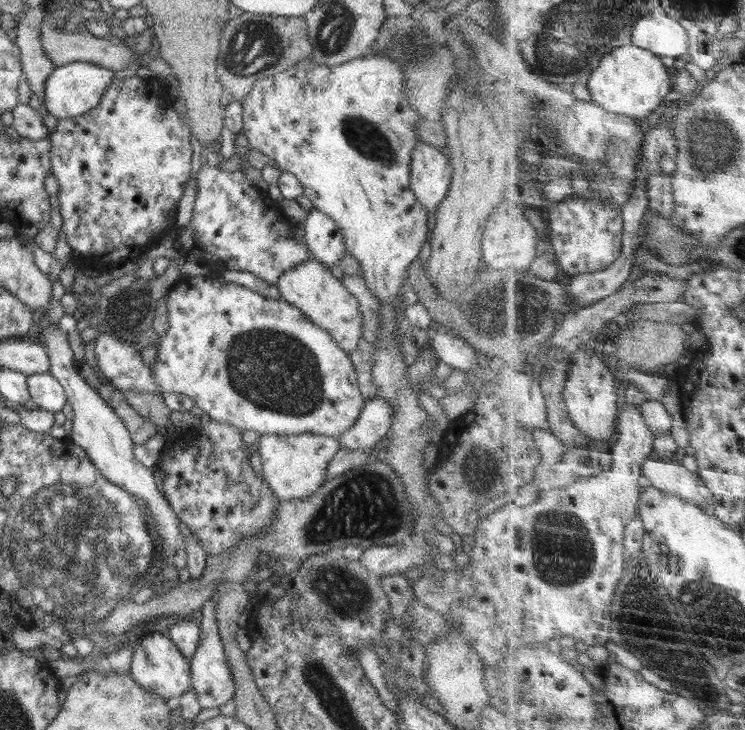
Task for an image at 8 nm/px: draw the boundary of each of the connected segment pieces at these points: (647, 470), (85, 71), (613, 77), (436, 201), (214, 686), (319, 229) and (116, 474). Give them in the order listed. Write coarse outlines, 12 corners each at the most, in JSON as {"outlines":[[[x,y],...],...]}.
{"outlines":[[[653,455],[643,471],[652,486],[703,508],[714,491],[699,471]],[[89,62],[56,67],[42,108],[59,121],[100,104],[115,71]],[[614,49],[590,75],[593,101],[646,121],[672,90],[653,50]],[[418,138],[410,189],[433,217],[451,184],[451,161]],[[215,596],[201,608],[200,643],[189,661],[202,709],[234,696],[234,675],[215,618]],[[312,208],[304,239],[329,269],[346,253],[341,228]],[[68,334],[40,336],[74,410],[69,436],[156,521],[164,566],[187,568],[179,519],[114,409],[80,373]]]}

